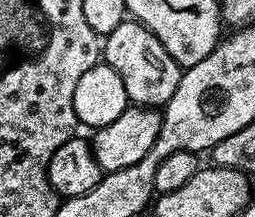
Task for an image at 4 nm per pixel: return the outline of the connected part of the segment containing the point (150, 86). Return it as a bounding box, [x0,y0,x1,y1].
[102,20,182,108]

